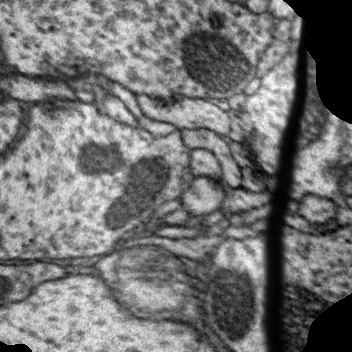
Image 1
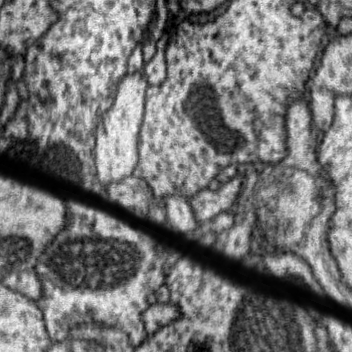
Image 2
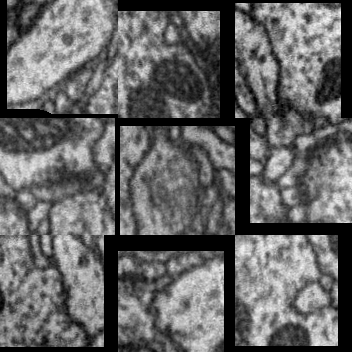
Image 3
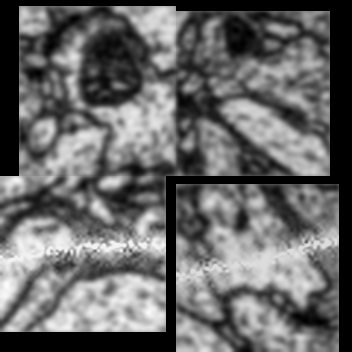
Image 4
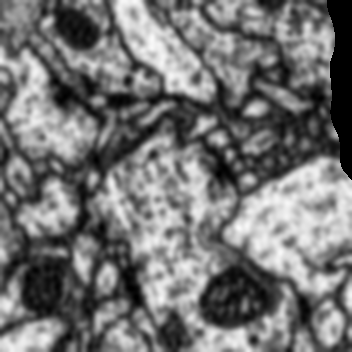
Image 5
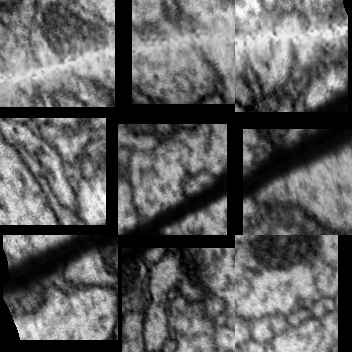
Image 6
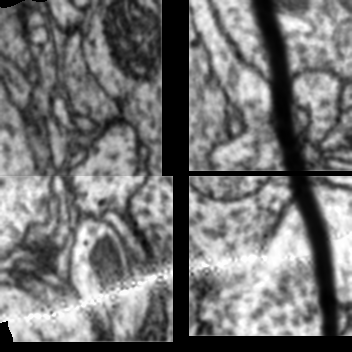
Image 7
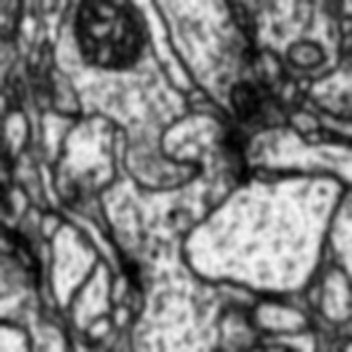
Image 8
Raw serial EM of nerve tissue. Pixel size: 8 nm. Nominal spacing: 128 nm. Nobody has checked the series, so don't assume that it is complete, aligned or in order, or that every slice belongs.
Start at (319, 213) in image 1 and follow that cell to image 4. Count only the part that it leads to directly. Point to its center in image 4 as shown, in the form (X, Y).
(44, 129)

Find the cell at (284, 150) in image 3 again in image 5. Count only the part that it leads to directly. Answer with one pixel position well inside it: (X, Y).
(107, 281)

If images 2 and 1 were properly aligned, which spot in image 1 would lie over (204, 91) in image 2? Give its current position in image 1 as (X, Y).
(88, 169)

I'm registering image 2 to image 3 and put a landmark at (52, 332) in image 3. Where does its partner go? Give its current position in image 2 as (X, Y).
(149, 159)

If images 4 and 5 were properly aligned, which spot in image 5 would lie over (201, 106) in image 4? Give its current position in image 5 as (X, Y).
(204, 140)

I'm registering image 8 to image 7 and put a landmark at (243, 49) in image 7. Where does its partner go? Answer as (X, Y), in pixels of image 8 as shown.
(191, 52)

